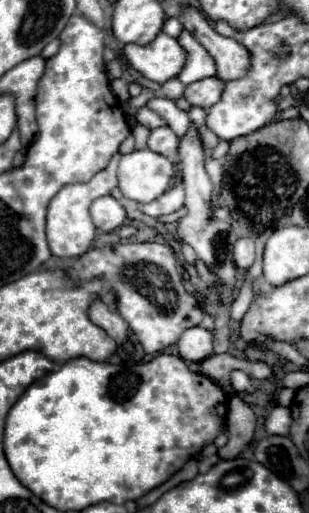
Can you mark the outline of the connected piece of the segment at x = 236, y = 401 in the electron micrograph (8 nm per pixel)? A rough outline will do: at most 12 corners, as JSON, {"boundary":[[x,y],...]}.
{"boundary":[[238,396],[228,400],[228,444],[220,458],[236,458],[252,440],[254,412]]}

